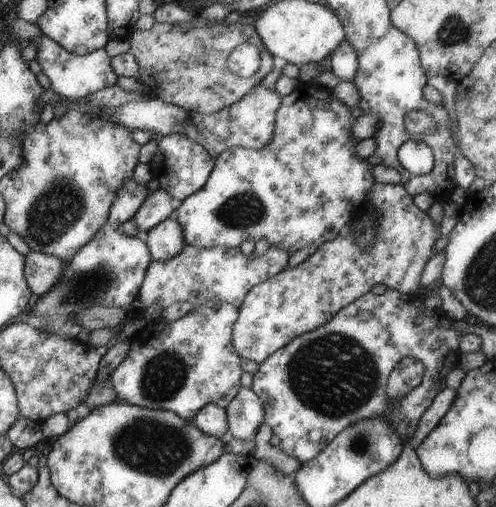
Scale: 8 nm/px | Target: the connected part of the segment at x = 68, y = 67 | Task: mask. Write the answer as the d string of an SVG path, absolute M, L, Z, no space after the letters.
M44 34L38 35L32 40L26 41L37 49L36 61L40 64L44 75L50 79L51 89L61 98L70 100L83 100L104 88L116 85L119 75L111 66L111 55L105 48L93 51L83 56L69 52L53 39Z

